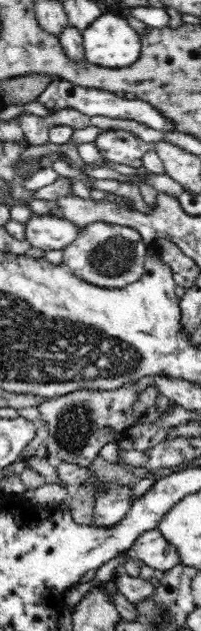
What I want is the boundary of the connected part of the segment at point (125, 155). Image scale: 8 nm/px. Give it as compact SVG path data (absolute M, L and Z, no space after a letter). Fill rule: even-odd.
M125 130L103 131L95 140L105 163L117 162L133 168L143 165L143 156L151 149L151 144L140 140Z

